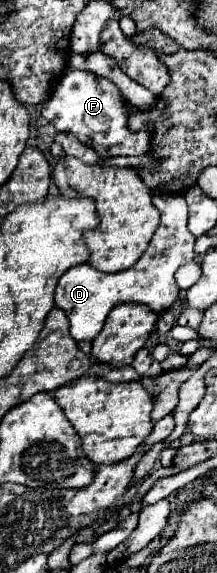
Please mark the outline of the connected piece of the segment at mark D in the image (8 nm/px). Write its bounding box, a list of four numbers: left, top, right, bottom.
[55,195,195,341]

